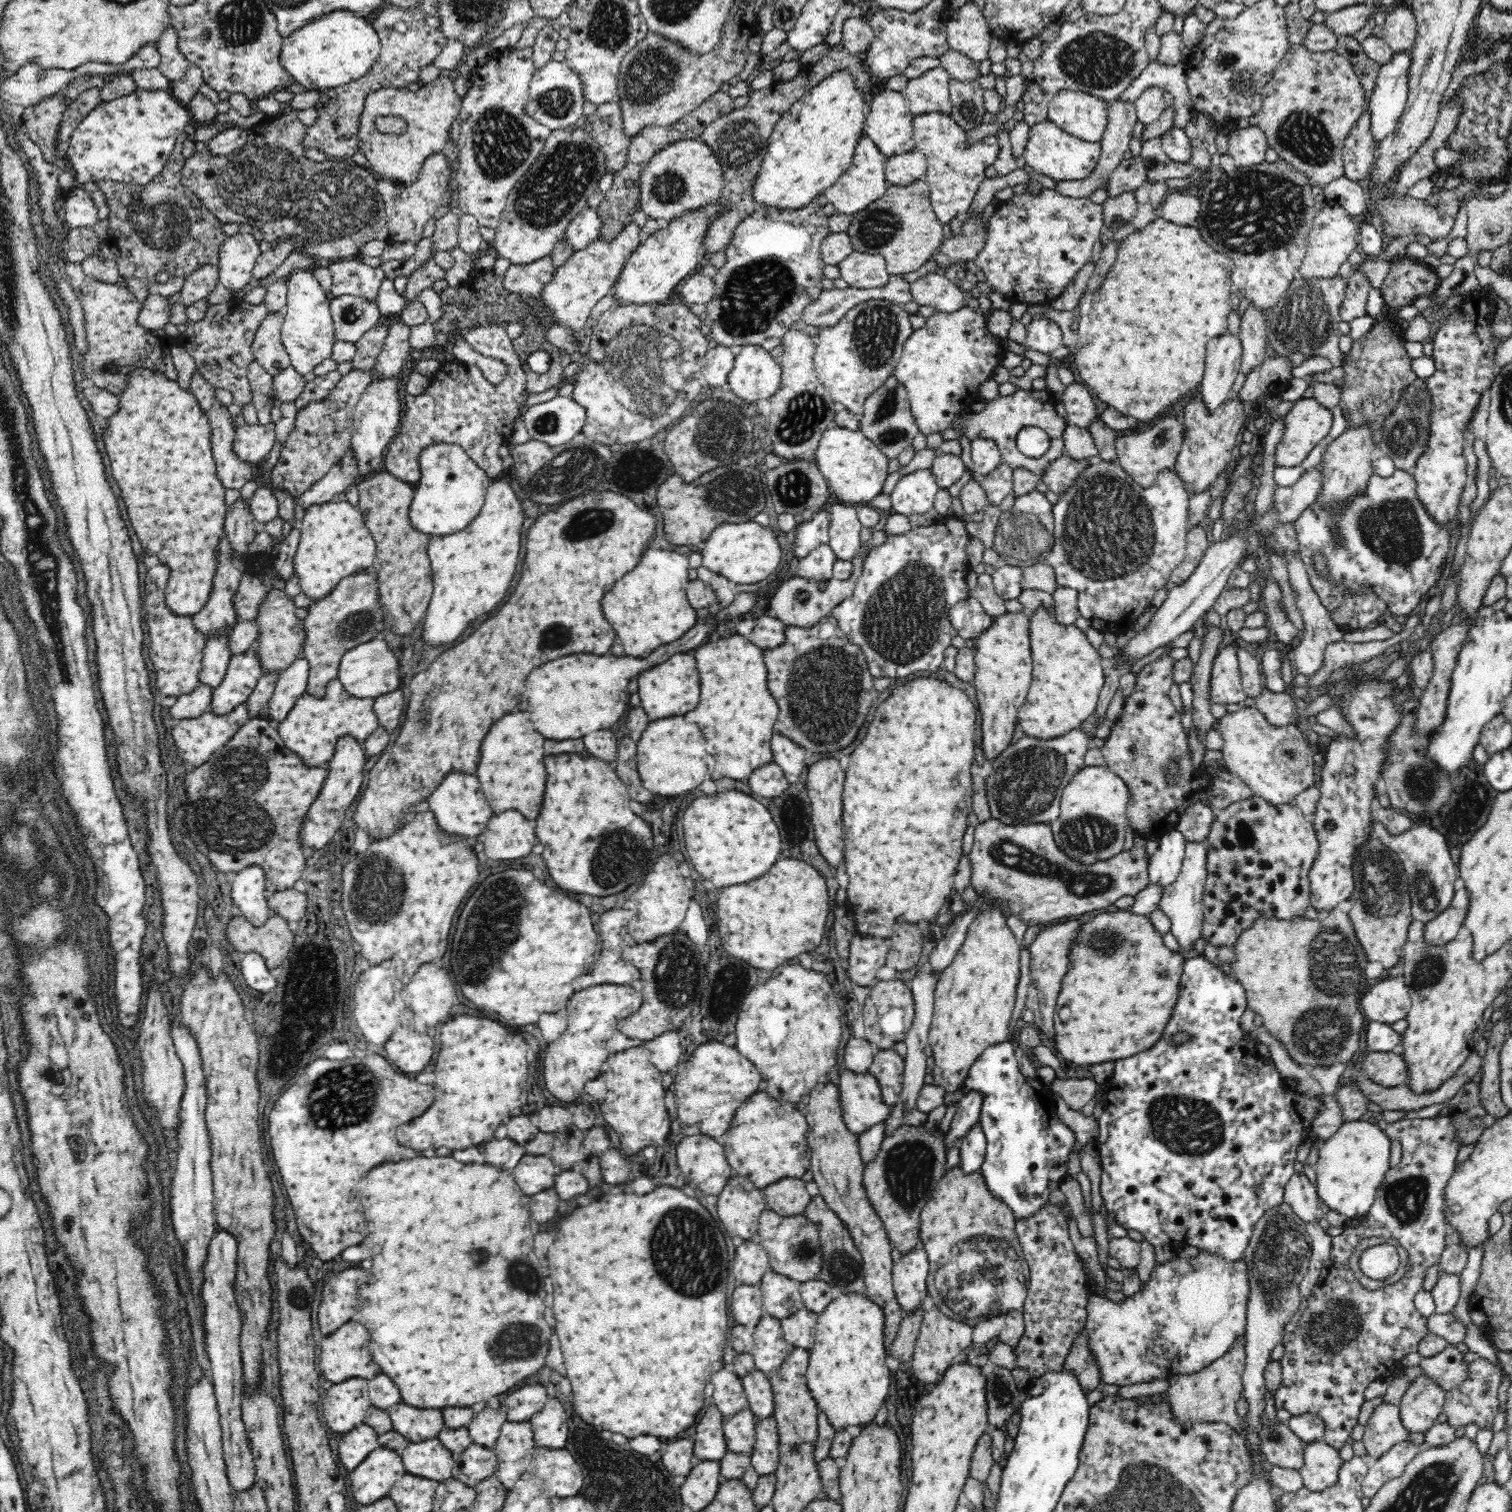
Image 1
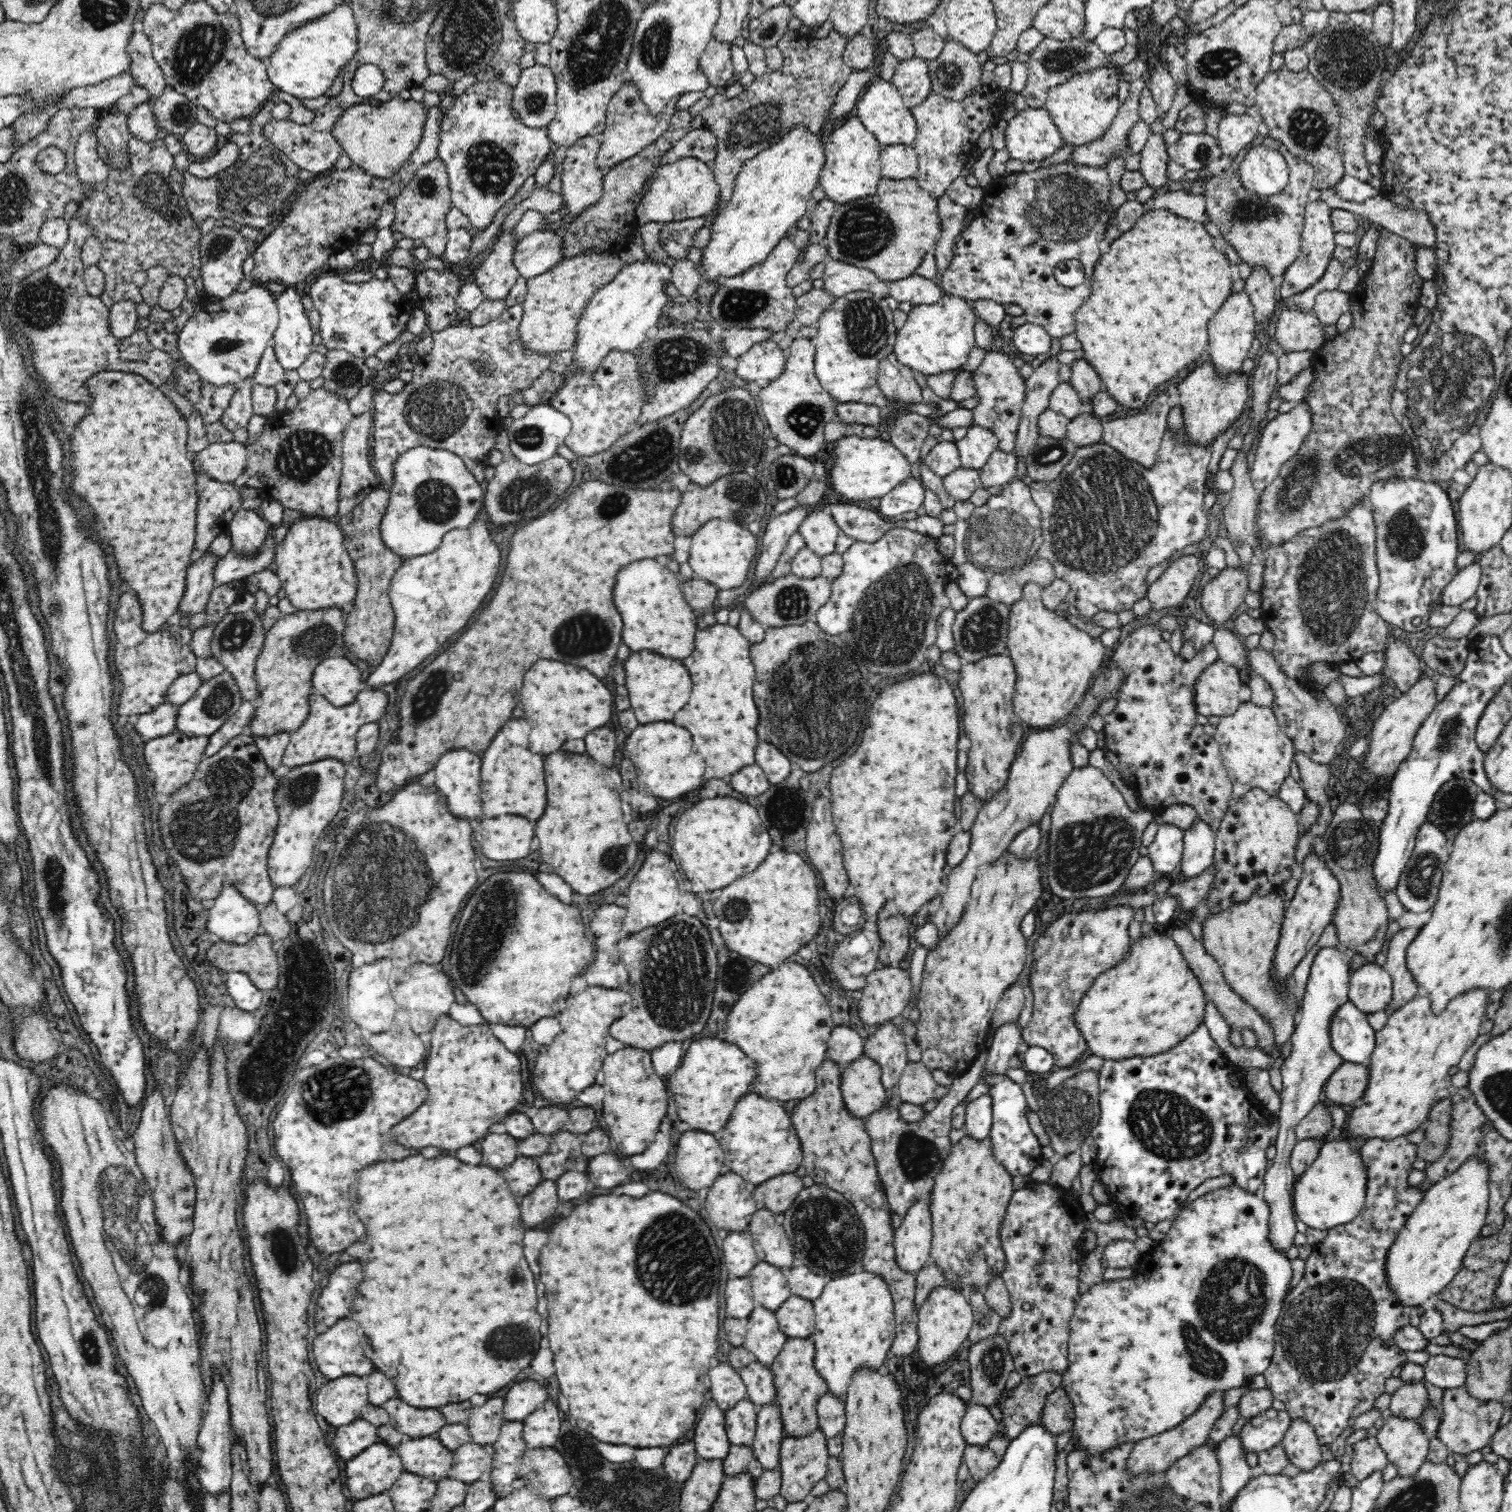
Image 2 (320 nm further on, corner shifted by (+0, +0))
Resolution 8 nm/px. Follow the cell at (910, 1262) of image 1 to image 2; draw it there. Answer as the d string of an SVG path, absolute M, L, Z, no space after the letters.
M918 1198L906 1210L901 1224L894 1231L894 1248L897 1263L902 1271L917 1273L930 1262L931 1244L933 1241L933 1222L931 1219L930 1202Z

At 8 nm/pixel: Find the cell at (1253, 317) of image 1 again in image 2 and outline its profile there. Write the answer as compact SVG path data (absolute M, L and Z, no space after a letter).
M1259 264L1251 266L1250 274L1245 280L1244 289L1253 302L1258 323L1266 320L1276 310L1278 292L1272 275L1266 270L1266 267Z

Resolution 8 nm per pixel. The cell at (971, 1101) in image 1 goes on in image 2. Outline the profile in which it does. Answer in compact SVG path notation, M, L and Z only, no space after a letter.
M1017 1020L1002 1024L991 1034L988 1048L988 1060L986 1070L994 1074L1004 1074L1008 1068L1008 1060L1017 1055L1022 1047L1019 1045L1022 1040L1022 1027Z

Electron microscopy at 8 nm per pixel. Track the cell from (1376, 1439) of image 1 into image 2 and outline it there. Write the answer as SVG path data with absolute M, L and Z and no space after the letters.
M1373 1432L1353 1447L1349 1472L1358 1482L1368 1478L1373 1472L1381 1472L1389 1464L1388 1457L1380 1448Z

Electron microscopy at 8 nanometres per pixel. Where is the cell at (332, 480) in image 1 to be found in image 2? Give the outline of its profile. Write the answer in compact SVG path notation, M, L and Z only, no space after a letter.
M270 537L263 542L261 549L255 557L240 557L229 551L220 557L214 564L214 586L230 583L233 580L245 580L245 577L264 570L275 562L274 550L276 546Z

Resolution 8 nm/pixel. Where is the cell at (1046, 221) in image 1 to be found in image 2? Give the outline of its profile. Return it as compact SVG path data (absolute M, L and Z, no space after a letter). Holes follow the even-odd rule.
M1064 160L1056 164L1051 164L1046 167L1039 167L1034 171L1020 171L1018 173L1006 173L1000 175L999 178L993 179L989 188L984 189L984 194L981 203L973 210L974 216L970 224L964 226L958 234L959 239L954 242L952 250L952 258L950 264L946 266L946 270L940 271L942 280L942 290L945 294L953 294L960 298L968 300L995 300L1000 304L1017 304L1022 308L1022 321L1042 326L1046 333L1052 339L1062 339L1064 336L1075 333L1075 316L1078 308L1090 296L1090 284L1092 280L1092 270L1100 258L1100 240L1104 238L1104 233L1110 218L1111 208L1110 197L1112 186L1110 185L1109 174L1104 166L1088 166L1087 164L1074 164L1071 160ZM1076 258L1084 267L1084 280L1081 284L1075 287L1064 287L1054 277L1054 268L1059 262Z

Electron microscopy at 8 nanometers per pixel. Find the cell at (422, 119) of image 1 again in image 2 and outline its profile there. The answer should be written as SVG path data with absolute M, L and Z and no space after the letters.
M398 96L386 102L364 101L348 106L332 127L332 135L346 152L351 162L366 173L388 178L398 174L400 166L420 145L426 122L426 108L413 99L402 100Z

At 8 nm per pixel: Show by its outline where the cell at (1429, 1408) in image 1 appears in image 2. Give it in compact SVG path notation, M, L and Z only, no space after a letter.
M1394 1415L1389 1417L1373 1435L1380 1448L1386 1453L1388 1462L1396 1466L1398 1477L1413 1477L1418 1469L1427 1461L1429 1452L1429 1439L1421 1432L1416 1419L1402 1419Z

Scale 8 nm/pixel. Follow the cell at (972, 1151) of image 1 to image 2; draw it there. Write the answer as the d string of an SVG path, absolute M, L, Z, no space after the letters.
M982 1094L965 1108L964 1131L972 1138L989 1136L993 1123L993 1101L990 1095Z

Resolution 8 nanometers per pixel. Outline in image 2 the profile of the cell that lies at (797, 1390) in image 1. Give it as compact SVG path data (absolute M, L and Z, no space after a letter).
M790 1338L785 1340L780 1354L770 1364L777 1390L776 1404L780 1407L783 1430L789 1437L810 1435L819 1428L817 1402L828 1390L827 1382L814 1367L815 1346L809 1338Z

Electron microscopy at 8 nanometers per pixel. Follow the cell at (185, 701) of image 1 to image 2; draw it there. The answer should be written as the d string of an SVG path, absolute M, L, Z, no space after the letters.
M164 703L152 712L138 715L133 724L135 731L144 740L152 740L172 734L176 729L176 714L179 706Z

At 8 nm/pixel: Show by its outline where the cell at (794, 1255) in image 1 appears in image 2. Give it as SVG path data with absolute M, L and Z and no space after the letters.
M768 1209L756 1210L746 1230L754 1241L759 1260L781 1270L793 1266L793 1246L776 1214Z

